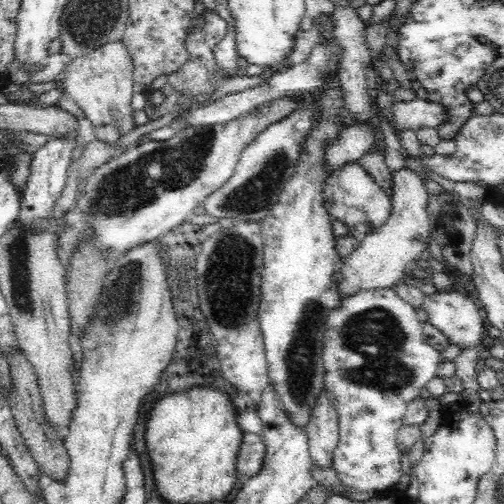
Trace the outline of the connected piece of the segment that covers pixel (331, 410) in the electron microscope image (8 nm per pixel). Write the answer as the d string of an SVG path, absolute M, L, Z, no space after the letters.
M323 388L306 428L309 453L316 468L333 466L333 452L339 441L338 417L338 411Z

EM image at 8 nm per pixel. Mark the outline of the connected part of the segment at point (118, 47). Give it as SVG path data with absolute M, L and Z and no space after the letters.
M122 40L112 41L92 49L88 55L66 61L64 89L68 92L76 104L84 111L86 119L92 123L95 130L96 139L104 143L118 143L122 136L129 134L137 125L134 123L135 111L131 108L133 95L132 57L128 54L128 49L124 47Z

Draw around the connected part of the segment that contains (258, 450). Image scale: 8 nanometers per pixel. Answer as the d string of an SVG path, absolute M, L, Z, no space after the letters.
M244 432L237 456L239 477L247 479L254 476L262 468L265 454L266 445L263 437L258 434Z

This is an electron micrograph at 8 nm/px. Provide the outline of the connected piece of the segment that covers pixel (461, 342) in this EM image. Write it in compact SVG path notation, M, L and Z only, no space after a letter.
M463 290L436 291L435 294L425 295L421 307L426 310L429 323L435 326L442 334L448 337L450 344L456 344L462 348L478 348L479 352L486 349L482 343L482 336L486 332L487 320L483 312L480 300Z

